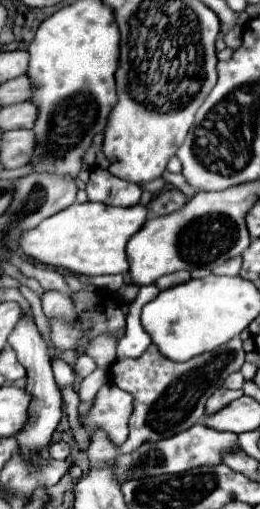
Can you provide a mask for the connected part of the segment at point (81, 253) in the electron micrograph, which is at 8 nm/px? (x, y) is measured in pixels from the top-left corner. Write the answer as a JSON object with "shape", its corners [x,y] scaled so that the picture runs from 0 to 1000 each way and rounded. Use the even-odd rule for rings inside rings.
{"shape":[[[285,399],[215,422],[169,430],[131,450],[108,450],[69,470],[85,501],[123,505],[169,521],[231,525],[285,540],[438,540],[485,536],[485,473],[538,450],[569,411],[546,403],[515,407],[423,407],[400,399]]]}

